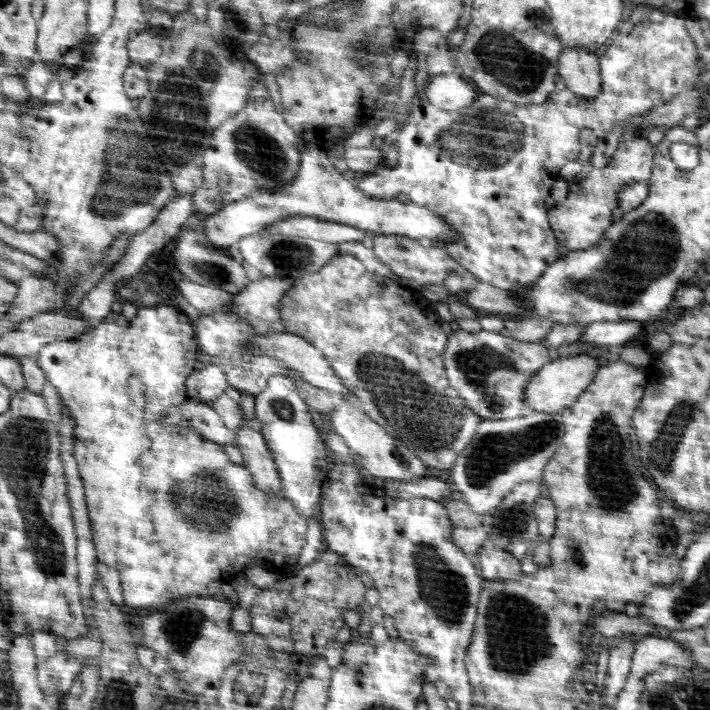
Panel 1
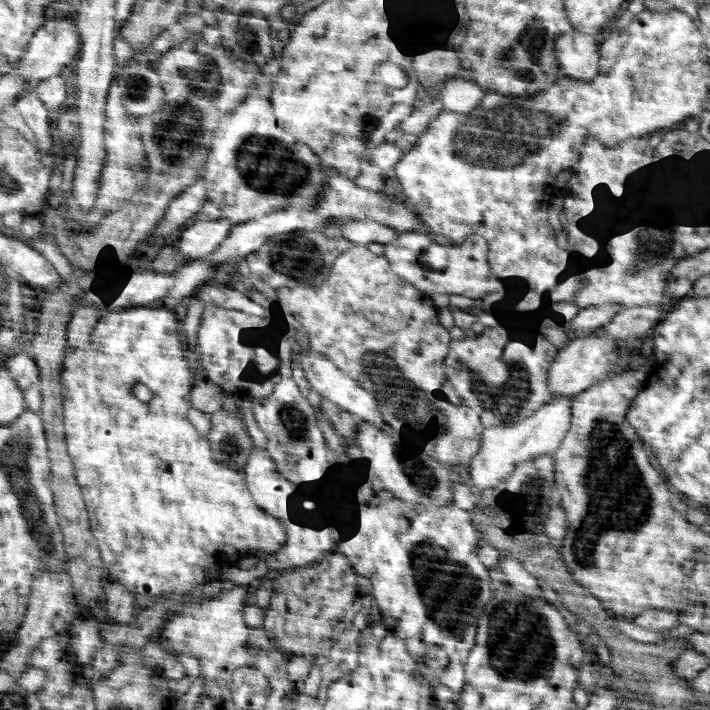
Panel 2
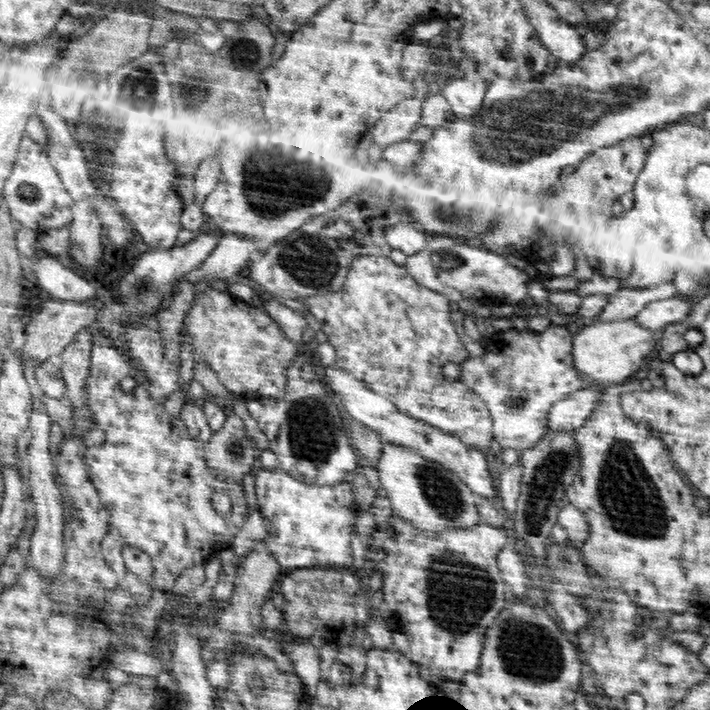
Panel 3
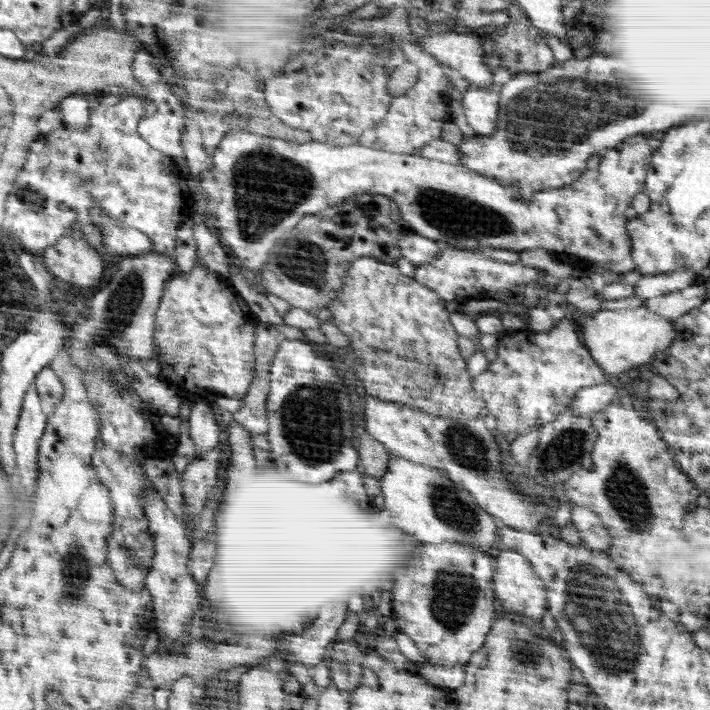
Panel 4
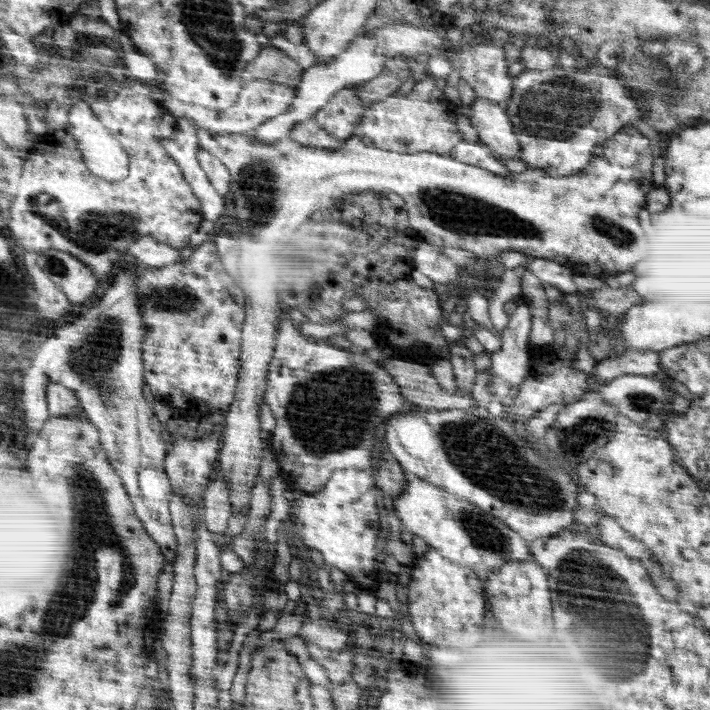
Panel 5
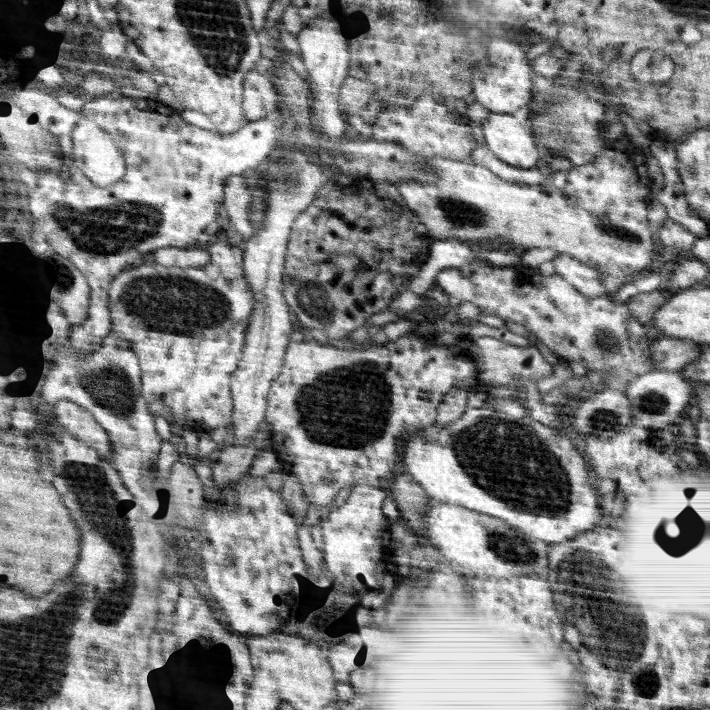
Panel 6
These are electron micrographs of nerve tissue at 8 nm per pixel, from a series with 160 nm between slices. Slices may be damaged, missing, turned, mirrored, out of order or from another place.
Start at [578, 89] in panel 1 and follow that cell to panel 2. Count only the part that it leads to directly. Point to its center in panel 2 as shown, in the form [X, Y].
[579, 55]

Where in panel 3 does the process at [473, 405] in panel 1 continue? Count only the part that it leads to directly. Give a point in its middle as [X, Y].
[523, 374]

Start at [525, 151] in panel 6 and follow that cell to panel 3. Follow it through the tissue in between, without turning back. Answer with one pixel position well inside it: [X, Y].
[465, 94]

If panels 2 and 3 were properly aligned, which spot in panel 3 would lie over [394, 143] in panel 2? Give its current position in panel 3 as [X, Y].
[387, 142]

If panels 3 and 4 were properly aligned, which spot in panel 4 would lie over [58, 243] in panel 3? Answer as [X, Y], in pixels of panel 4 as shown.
[51, 241]

